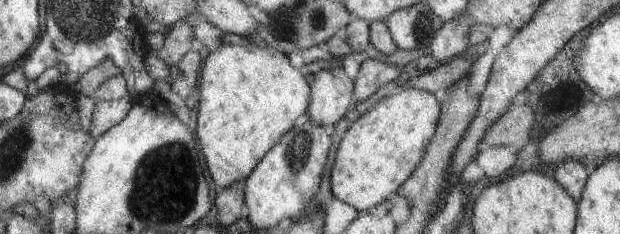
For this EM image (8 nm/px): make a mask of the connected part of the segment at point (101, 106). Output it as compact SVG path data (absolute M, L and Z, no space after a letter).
M127 96L116 100L103 100L95 102L91 113L88 134L97 139L102 133L105 133L112 125L119 123L129 111L133 100Z

